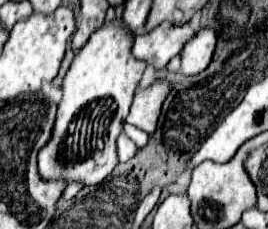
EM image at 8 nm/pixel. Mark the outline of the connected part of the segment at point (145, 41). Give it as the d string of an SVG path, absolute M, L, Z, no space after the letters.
M163 22L159 28L155 28L153 32L147 34L139 34L135 36L135 44L133 44L133 56L137 60L143 60L151 66L155 66L157 70L165 68L165 64L179 54L179 50L183 48L183 44L195 34L191 24L183 24L183 26L175 26L169 22Z

